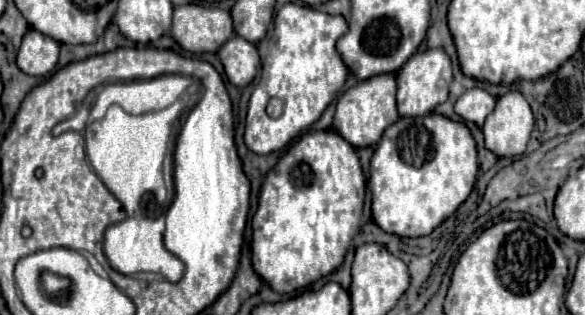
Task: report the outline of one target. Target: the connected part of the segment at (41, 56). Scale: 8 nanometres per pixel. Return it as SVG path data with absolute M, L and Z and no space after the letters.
M28 30L16 56L16 64L30 76L44 76L54 70L58 62L58 42L38 30Z

